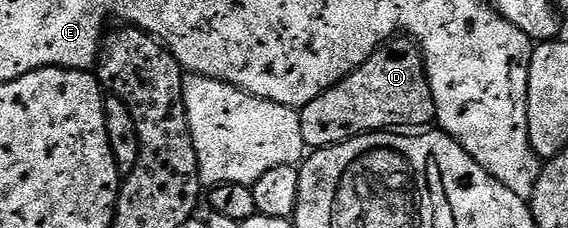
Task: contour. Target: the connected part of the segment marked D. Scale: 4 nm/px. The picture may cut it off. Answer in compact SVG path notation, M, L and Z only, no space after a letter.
M392 38L387 43L381 45L360 68L354 68L340 84L335 84L326 92L317 97L313 102L309 102L299 112L301 122L301 138L308 149L318 150L328 148L330 144L341 144L345 140L351 140L354 136L361 136L369 132L382 132L384 130L423 130L428 127L427 123L435 120L435 103L431 87L427 81L427 69L423 67L423 53L419 51L414 40L410 38Z

